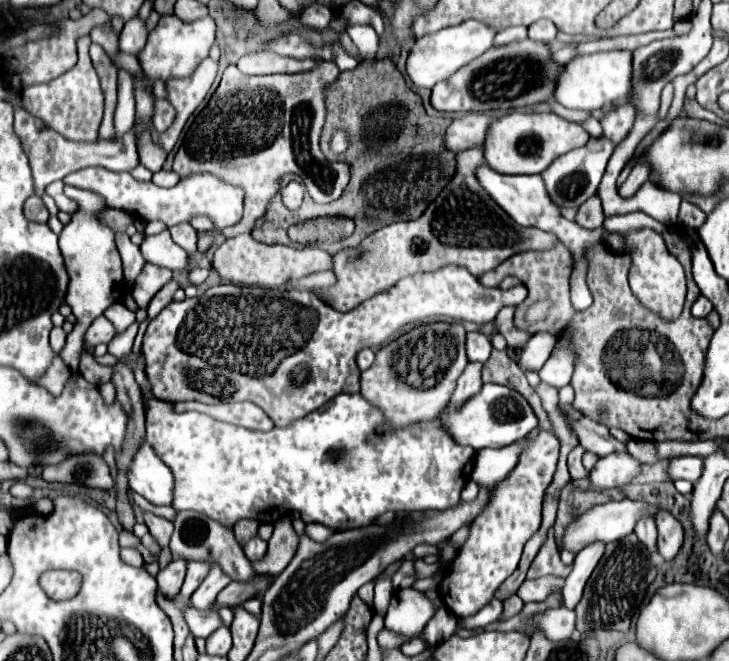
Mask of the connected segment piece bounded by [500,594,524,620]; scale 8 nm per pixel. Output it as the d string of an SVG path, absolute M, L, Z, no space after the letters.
M514 594L514 596L510 596L508 600L504 600L504 612L502 612L500 620L508 620L508 618L516 616L516 614L522 610L522 606L524 606L524 602L522 602L516 594Z

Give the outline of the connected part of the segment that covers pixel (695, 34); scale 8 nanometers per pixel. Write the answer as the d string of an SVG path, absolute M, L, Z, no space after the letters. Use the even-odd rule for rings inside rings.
M694 14L696 22L694 22L694 28L690 34L686 36L680 36L680 38L664 38L664 40L656 40L656 42L650 42L646 46L640 46L632 52L632 104L636 108L636 120L634 120L634 126L630 130L630 134L618 144L618 148L614 150L610 162L608 162L608 168L604 172L604 178L600 182L600 188L598 188L598 196L602 200L602 212L604 212L604 218L610 218L610 216L616 216L616 214L628 214L632 210L636 210L636 202L634 198L620 198L618 192L616 192L616 178L618 174L622 172L624 168L624 162L634 154L636 146L642 142L642 138L658 124L658 108L660 108L660 92L662 88L674 80L676 76L682 76L682 74L688 74L712 48L712 28L710 28L710 18L708 16L700 16L700 14Z

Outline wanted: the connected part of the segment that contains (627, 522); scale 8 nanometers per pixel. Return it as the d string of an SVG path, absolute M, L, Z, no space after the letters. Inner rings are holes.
M624 498L620 502L606 502L606 504L598 504L596 508L588 508L588 512L584 512L584 516L578 516L576 520L572 520L572 524L568 526L568 532L564 532L564 540L560 542L560 550L570 550L570 552L580 552L584 546L596 542L596 540L602 540L602 542L614 542L614 540L620 540L628 534L634 532L634 526L636 526L636 520L640 518L642 512L650 512L650 514L656 514L658 508L656 506L650 506L642 500L630 500L630 498Z

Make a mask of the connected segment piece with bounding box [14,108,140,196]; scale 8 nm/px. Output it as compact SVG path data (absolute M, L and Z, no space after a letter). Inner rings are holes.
M14 108L14 132L20 138L24 154L28 156L38 196L44 194L44 188L50 182L62 180L70 172L76 172L76 170L88 168L88 166L102 166L102 168L108 168L114 172L130 172L132 168L136 168L140 164L132 130L120 142L112 142L112 140L96 140L96 142L80 140L80 142L76 142L76 140L66 140L58 132L52 132L52 128L48 128L42 120L28 114L26 110Z

